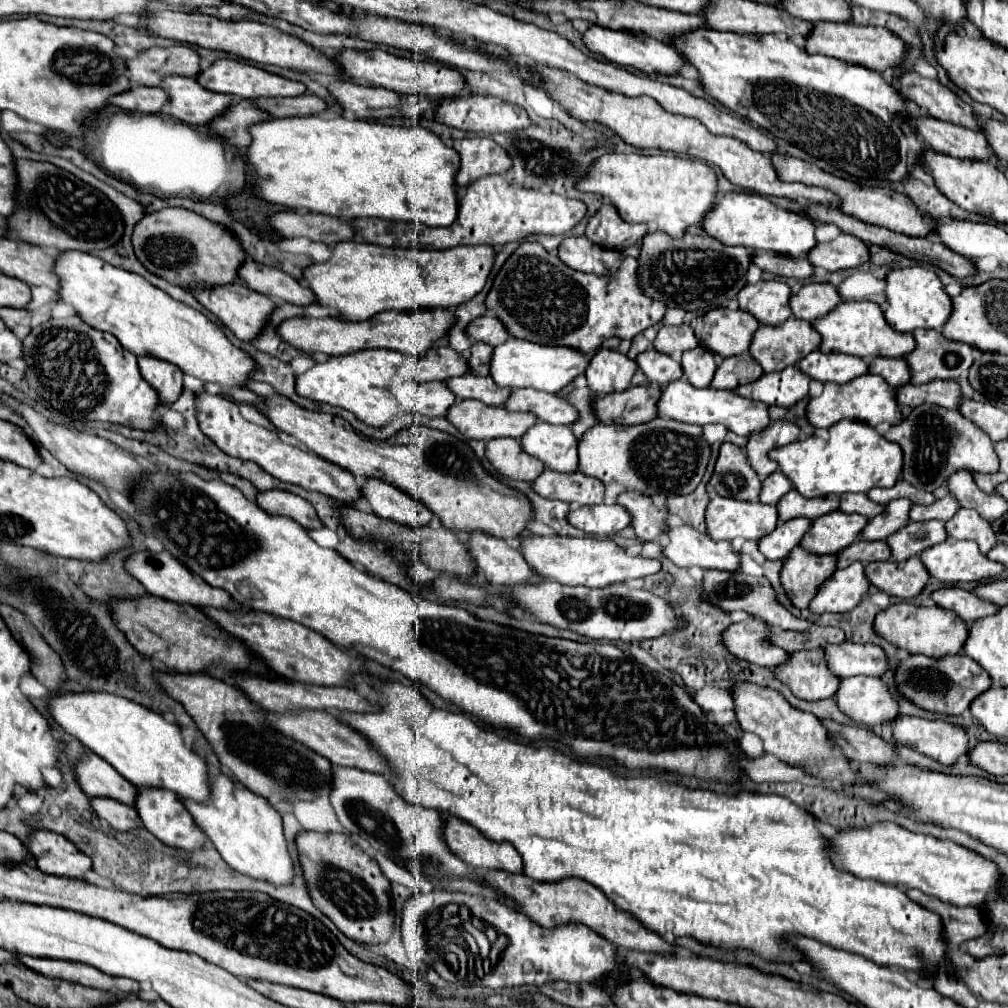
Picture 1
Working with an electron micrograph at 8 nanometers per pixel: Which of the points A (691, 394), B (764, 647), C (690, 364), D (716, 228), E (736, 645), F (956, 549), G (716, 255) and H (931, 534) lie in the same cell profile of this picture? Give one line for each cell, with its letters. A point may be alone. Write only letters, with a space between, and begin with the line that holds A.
A
B E
C
D
F
G
H

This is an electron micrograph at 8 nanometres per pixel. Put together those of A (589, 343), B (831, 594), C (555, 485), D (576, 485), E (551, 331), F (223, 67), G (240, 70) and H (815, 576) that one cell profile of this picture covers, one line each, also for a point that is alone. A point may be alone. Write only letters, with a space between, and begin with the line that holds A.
A E
B
C D
F G
H

